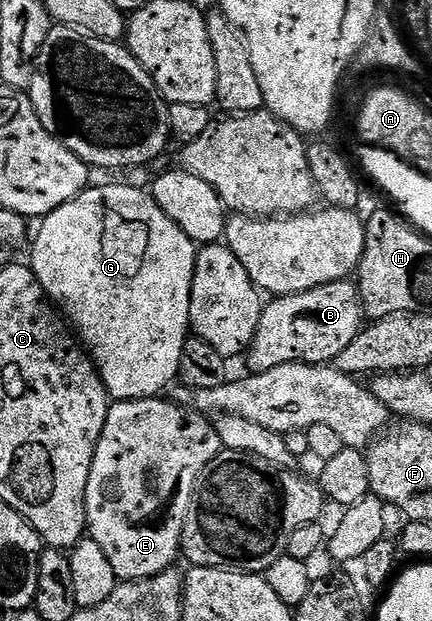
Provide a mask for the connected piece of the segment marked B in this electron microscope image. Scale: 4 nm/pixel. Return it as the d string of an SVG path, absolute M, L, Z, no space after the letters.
M351 281L280 295L270 302L264 306L257 333L245 355L250 370L255 373L290 363L330 364L365 326L363 298L359 296L358 286Z

